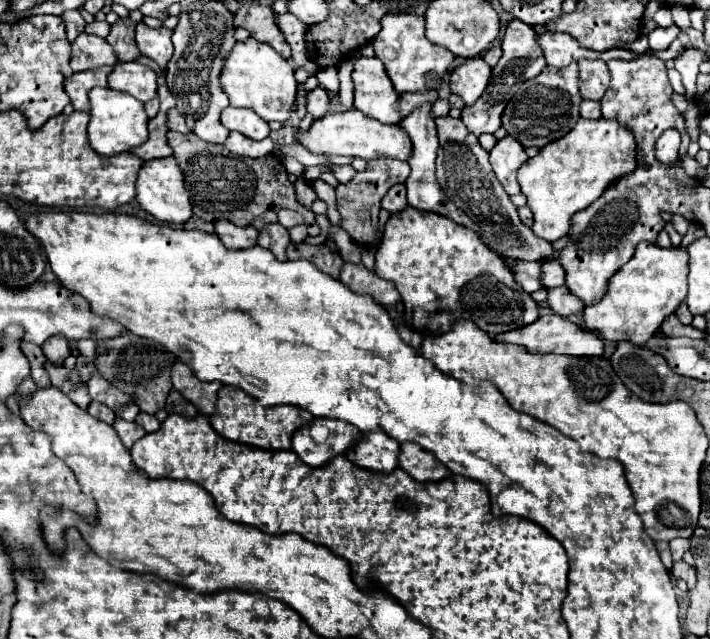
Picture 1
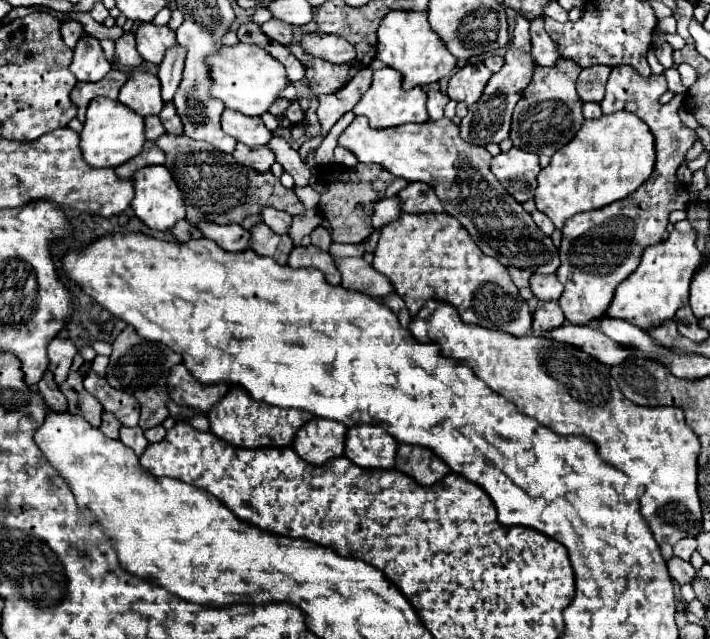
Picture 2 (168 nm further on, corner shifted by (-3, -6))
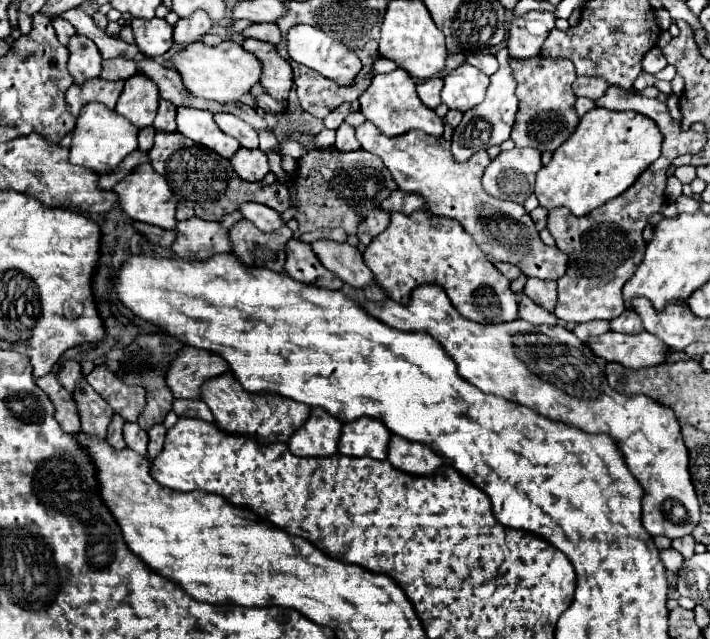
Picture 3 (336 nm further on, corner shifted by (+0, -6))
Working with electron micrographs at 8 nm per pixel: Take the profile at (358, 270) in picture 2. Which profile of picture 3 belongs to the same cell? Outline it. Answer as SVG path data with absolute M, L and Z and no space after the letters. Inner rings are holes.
M318 240L310 244L318 260L324 268L334 272L338 278L342 278L352 288L364 288L368 284L374 284L372 272L366 268L362 260L362 252L348 242L330 242L330 240Z

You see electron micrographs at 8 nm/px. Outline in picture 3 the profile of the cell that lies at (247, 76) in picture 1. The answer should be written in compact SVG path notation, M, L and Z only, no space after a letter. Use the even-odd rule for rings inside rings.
M194 42L176 50L172 64L182 76L184 86L198 98L210 98L218 102L238 102L242 94L248 94L250 88L260 80L262 64L250 52L246 52L236 42L222 42L218 46L206 46L204 42Z

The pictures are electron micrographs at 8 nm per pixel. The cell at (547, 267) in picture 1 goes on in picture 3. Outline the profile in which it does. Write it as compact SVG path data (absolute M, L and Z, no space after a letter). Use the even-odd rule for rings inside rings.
M528 278L524 284L524 294L532 298L538 306L546 308L548 312L554 312L554 306L556 306L556 282L554 280Z

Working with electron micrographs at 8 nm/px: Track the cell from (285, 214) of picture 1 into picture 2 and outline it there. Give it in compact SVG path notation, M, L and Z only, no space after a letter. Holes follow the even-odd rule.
M265 208L261 212L263 216L263 222L277 234L287 234L289 232L289 226L291 226L291 214L287 212L281 212L281 210L275 210L275 208Z

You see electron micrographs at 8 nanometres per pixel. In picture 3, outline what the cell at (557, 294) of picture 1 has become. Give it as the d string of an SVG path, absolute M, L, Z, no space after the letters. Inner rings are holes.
M522 296L518 304L518 316L530 324L556 324L558 318L554 314L546 314L546 310L538 304L534 304L530 298Z

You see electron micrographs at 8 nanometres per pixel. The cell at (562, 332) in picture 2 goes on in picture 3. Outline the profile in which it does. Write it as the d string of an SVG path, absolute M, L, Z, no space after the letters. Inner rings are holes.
M606 332L588 340L590 350L606 362L620 362L624 368L650 368L664 364L670 348L648 332L616 334Z

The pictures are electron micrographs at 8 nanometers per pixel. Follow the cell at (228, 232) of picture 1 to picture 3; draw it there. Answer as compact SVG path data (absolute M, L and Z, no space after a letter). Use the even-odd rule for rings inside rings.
M188 218L176 224L176 240L172 250L186 260L206 260L214 254L230 250L228 230L218 222Z

